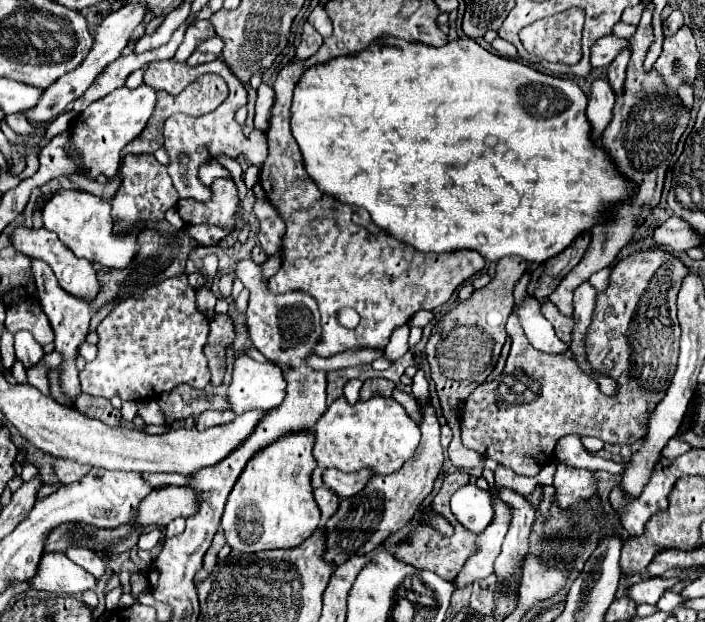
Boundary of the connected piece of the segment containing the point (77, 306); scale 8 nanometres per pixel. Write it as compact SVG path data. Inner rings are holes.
M31 258L31 272L37 284L37 294L39 294L39 302L43 312L47 314L53 330L55 330L55 350L63 354L63 372L61 372L61 390L65 390L65 394L75 400L77 394L81 394L81 386L79 386L79 378L77 378L77 368L75 368L75 352L79 348L79 344L85 340L87 336L87 328L89 328L89 320L91 320L91 310L89 304L85 300L77 300L75 296L67 296L67 292L63 292L63 288L59 288L57 278L53 276L53 270L37 258Z

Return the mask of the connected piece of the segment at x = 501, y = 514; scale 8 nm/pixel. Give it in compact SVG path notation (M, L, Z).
M497 498L495 504L495 520L483 530L483 534L477 536L477 550L471 554L471 558L465 562L463 570L455 578L455 586L463 588L475 580L487 578L493 574L493 562L501 552L503 538L507 534L511 516L509 516L509 506Z

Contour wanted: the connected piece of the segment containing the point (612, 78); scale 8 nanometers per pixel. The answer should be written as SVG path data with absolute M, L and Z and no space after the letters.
M629 46L623 48L617 58L609 64L609 70L607 70L607 78L609 78L609 84L613 86L615 92L621 92L621 84L625 80L625 68L627 68L627 62L631 58L631 50Z

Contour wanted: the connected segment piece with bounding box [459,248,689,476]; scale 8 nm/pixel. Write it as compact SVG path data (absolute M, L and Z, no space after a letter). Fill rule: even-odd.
M655 248L655 250L635 252L635 254L631 254L631 256L623 258L623 260L619 260L619 262L613 266L611 272L613 272L613 274L609 274L609 286L607 286L603 292L597 294L595 310L593 310L593 322L591 322L591 326L589 326L589 334L587 334L587 342L585 342L585 344L587 344L587 358L589 358L589 362L593 364L593 368L597 368L599 372L607 372L607 376L615 378L615 380L619 382L619 394L613 396L613 398L601 394L599 388L597 388L597 384L593 384L593 380L589 380L589 378L577 368L577 364L573 364L571 354L565 352L565 354L551 356L551 354L545 354L545 352L535 350L535 348L529 344L529 340L527 340L527 336L525 336L525 332L523 332L523 328L521 328L521 324L519 324L517 314L513 312L513 314L509 316L509 322L507 322L507 334L511 336L513 344L511 344L511 352L509 352L505 370L503 370L493 382L483 382L483 384L479 384L479 386L465 398L465 402L459 406L461 440L463 440L463 444L465 444L467 448L479 452L483 458L491 458L491 460L495 460L497 464L511 468L511 470L513 470L515 474L519 474L519 476L537 476L537 474L541 472L541 468L551 460L553 450L555 450L555 444L559 442L559 438L563 438L563 436L567 436L567 434L595 436L595 438L601 438L601 440L607 442L607 444L633 444L633 442L637 442L637 440L641 440L641 438L645 436L645 432L647 432L647 422L649 422L649 414L653 412L657 400L661 400L661 396L665 396L665 388L669 386L669 380L671 380L671 376L673 376L673 372L675 372L675 368L677 368L679 336L681 336L681 328L679 328L679 322L677 322L677 294L679 294L679 288L681 288L681 282L683 282L685 274L689 274L689 270L687 270L687 266L685 266L679 258L675 258L673 254Z

